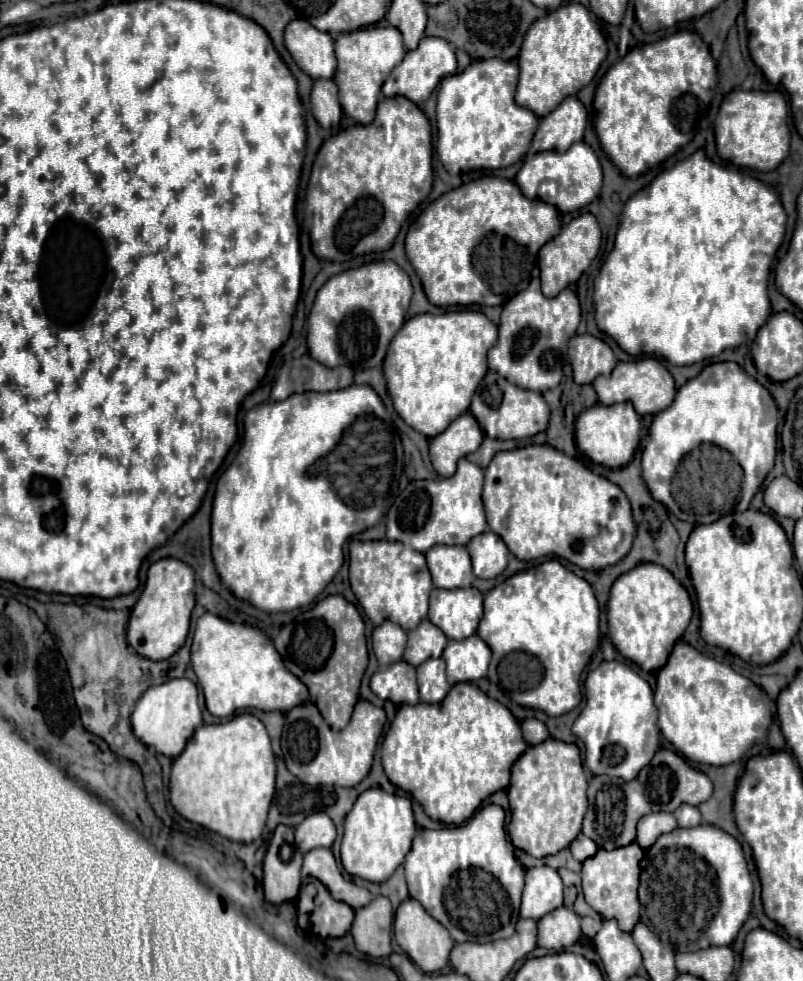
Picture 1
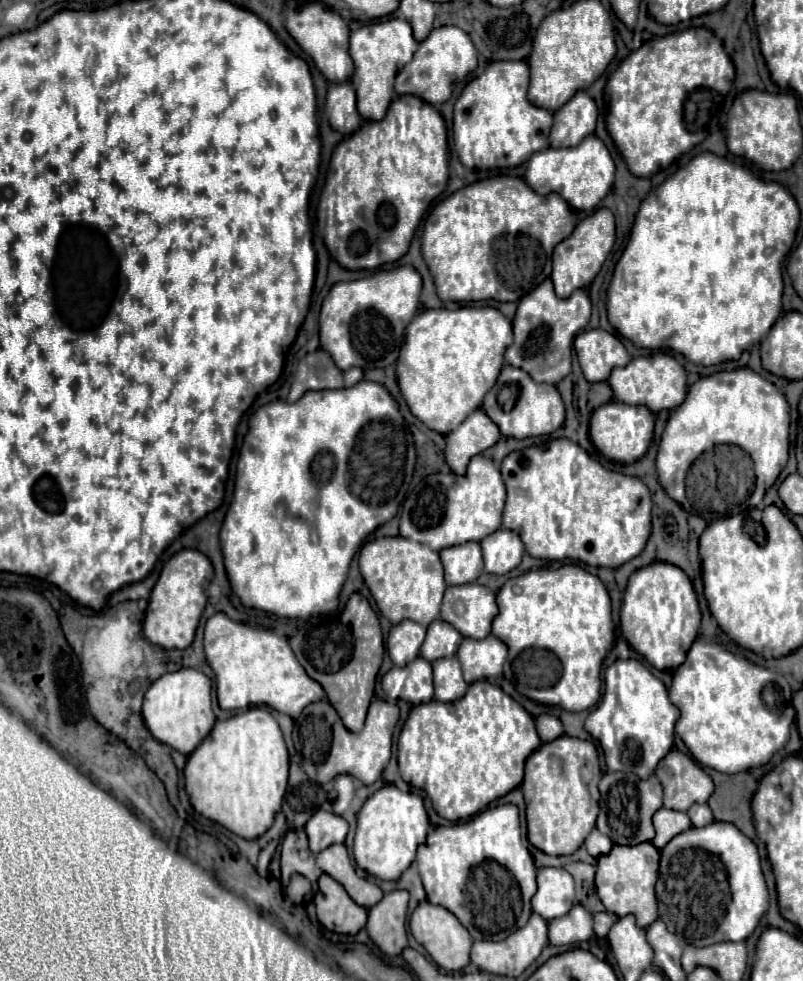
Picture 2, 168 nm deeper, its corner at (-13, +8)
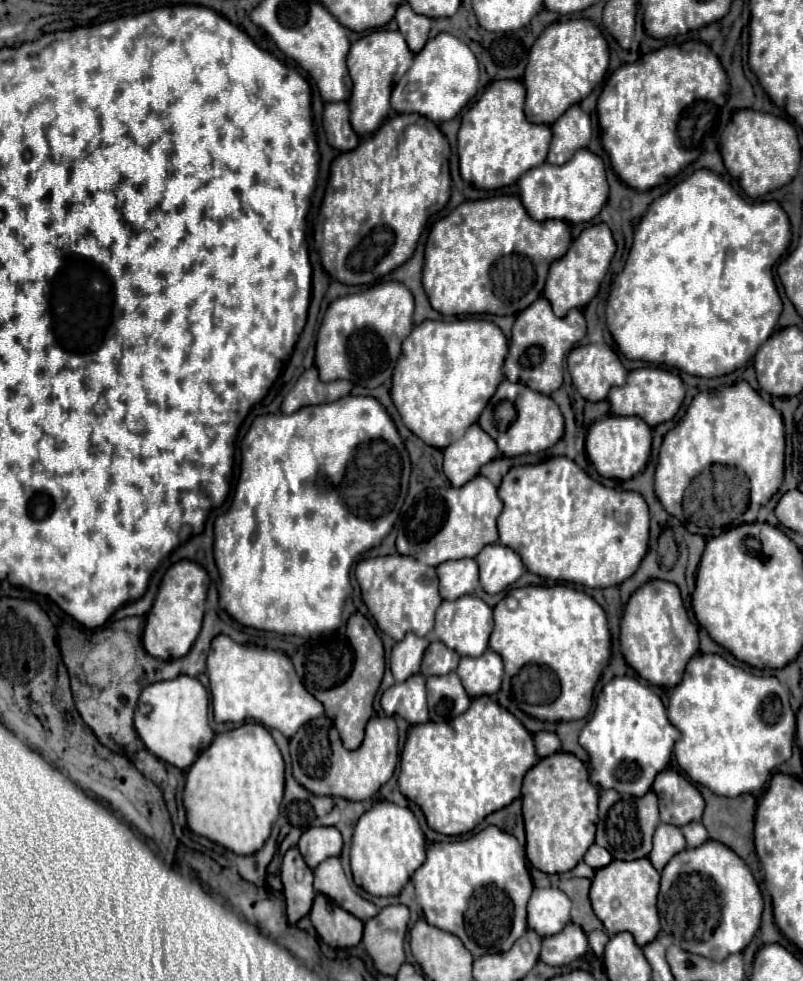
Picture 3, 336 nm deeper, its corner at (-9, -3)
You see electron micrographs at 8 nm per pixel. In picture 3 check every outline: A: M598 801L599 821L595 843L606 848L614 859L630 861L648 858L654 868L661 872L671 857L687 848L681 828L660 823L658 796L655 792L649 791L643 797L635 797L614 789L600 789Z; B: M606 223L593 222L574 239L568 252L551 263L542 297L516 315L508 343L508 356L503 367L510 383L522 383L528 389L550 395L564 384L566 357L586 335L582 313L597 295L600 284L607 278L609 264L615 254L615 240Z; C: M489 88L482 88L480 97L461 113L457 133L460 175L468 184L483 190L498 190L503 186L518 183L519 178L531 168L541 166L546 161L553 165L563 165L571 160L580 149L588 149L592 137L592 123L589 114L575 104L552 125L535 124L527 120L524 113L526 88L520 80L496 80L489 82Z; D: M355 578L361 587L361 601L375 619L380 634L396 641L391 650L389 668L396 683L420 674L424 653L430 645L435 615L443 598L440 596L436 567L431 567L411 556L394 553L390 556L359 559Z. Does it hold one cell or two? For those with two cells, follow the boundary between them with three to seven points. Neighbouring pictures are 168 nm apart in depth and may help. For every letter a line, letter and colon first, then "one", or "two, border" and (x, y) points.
A: two, border (659, 822), (653, 832), (648, 857)
B: two, border (542, 297), (550, 304), (552, 311), (559, 317), (564, 316), (573, 307), (581, 310)
C: two, border (550, 125), (551, 137), (545, 157), (546, 160)
D: two, border (428, 637), (409, 631), (396, 642)

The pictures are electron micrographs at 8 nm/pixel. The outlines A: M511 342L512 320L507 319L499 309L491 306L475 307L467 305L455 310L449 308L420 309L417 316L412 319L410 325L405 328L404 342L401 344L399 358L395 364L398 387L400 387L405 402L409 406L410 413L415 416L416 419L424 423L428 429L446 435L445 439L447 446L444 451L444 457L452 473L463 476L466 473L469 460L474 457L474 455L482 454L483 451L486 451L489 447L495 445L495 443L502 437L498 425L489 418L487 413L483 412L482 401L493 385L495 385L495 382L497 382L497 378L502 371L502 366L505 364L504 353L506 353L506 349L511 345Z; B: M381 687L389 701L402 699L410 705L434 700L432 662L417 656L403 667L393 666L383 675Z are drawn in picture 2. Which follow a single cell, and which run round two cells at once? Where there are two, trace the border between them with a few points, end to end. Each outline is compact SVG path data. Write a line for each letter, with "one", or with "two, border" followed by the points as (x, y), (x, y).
A: two, border (481, 408), (472, 411), (460, 424), (445, 434)
B: one

